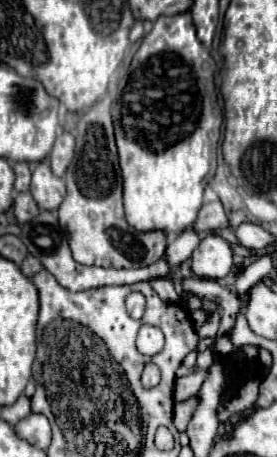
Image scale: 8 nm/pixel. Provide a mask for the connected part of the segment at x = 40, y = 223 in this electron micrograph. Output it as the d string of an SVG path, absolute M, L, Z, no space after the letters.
M43 210L39 212L33 220L29 220L25 226L21 226L21 240L27 244L29 254L33 254L35 258L41 260L41 264L45 266L45 270L49 270L59 284L63 284L67 290L89 290L89 288L97 288L97 286L111 286L111 284L135 284L135 282L143 282L143 280L153 280L153 278L167 278L169 276L169 262L165 258L159 258L155 264L151 266L143 266L143 268L101 268L101 266L83 266L79 262L75 262L71 258L71 250L67 244L67 234L65 230L59 226L57 222L57 214Z

